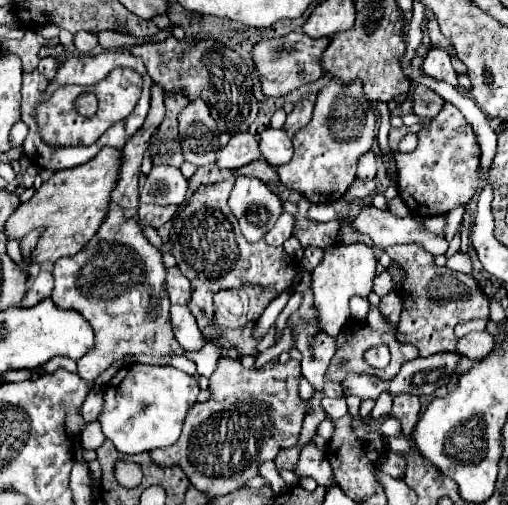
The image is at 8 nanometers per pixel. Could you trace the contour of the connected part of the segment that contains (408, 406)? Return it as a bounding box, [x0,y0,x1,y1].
[389,395,421,435]

